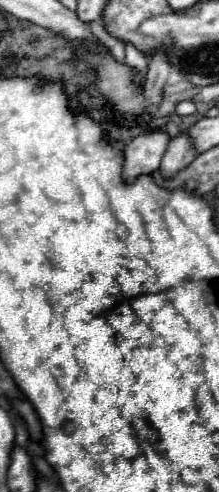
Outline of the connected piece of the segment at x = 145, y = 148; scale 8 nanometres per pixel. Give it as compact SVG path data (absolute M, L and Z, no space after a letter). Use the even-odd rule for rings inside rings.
M150 129L136 135L124 147L124 179L132 181L142 173L154 173L166 153L170 135L164 129Z

